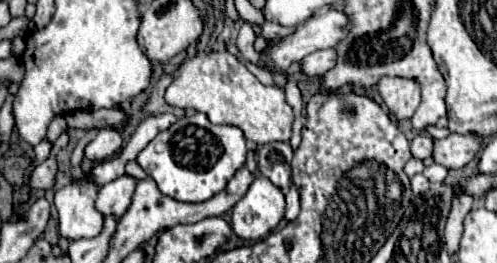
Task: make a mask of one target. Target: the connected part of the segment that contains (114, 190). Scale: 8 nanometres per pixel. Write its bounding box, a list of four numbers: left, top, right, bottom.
[97,174,137,218]

